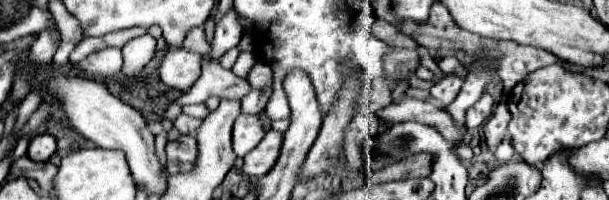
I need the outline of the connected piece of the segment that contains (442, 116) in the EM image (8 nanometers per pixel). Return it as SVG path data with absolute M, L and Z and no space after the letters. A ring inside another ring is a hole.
M402 98L400 102L392 102L388 108L382 108L376 112L376 116L386 124L398 124L398 122L420 122L432 128L438 128L446 140L464 140L468 134L468 128L464 124L454 124L450 120L450 114L432 102L416 100L416 98Z

